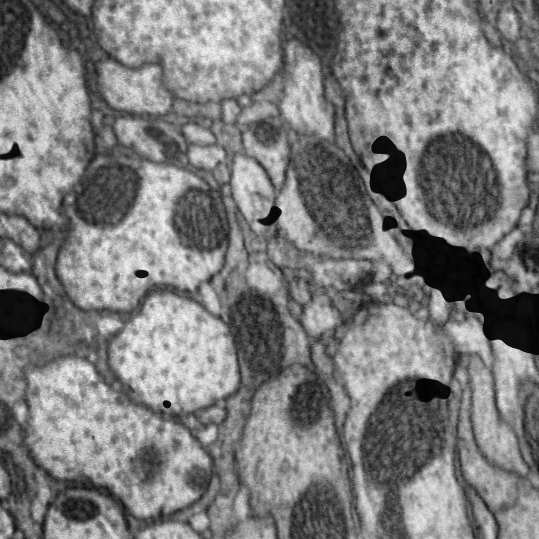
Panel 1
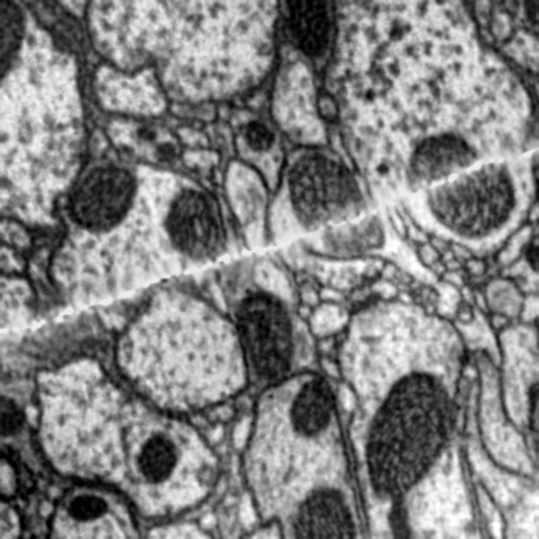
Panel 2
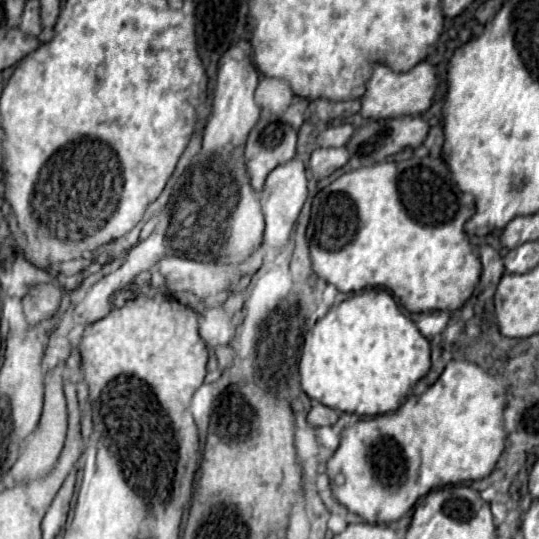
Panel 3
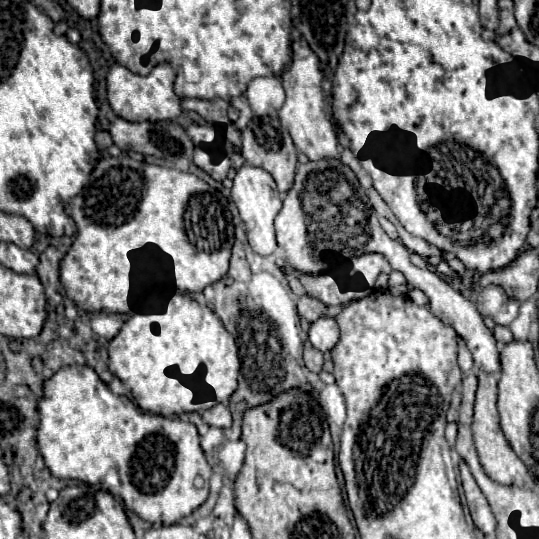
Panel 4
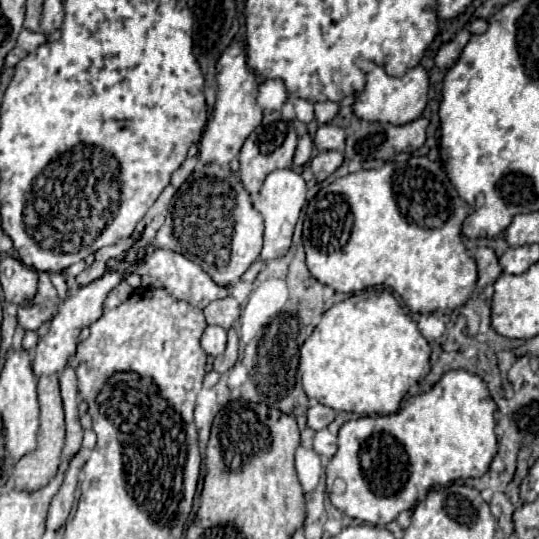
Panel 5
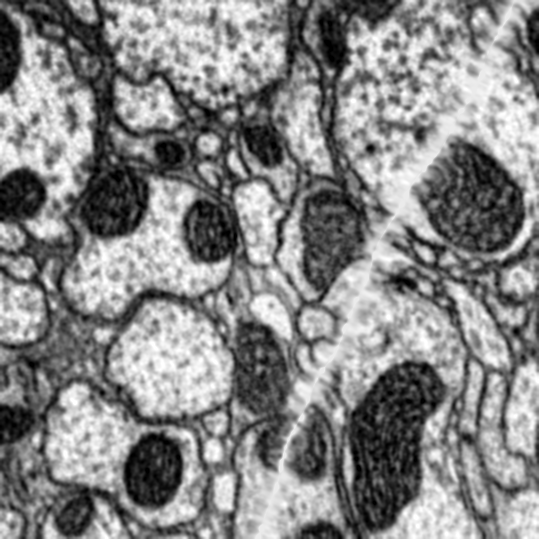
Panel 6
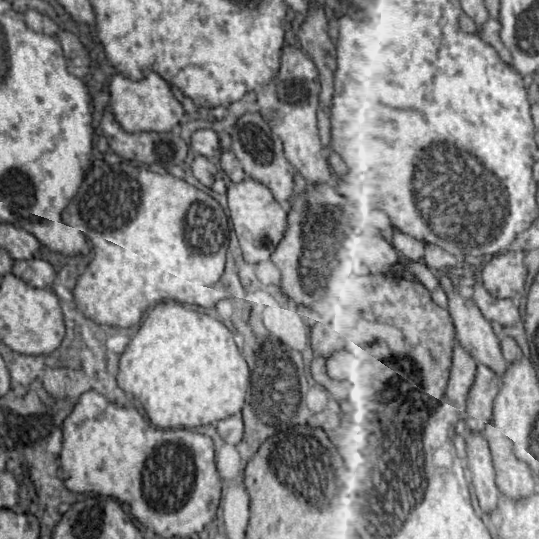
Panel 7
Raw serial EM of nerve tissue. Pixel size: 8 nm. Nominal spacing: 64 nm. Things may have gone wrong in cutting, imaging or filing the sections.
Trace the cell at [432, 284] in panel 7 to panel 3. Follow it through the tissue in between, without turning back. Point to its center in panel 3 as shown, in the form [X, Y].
[202, 281]

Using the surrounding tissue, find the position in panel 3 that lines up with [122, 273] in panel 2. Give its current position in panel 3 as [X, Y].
[409, 269]

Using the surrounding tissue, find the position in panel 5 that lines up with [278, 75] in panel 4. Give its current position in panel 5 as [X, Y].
[260, 75]

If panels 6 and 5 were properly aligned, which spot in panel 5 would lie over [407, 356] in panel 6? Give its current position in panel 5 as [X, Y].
[134, 362]

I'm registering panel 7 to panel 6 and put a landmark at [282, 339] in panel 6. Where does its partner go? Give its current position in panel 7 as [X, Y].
[295, 346]

